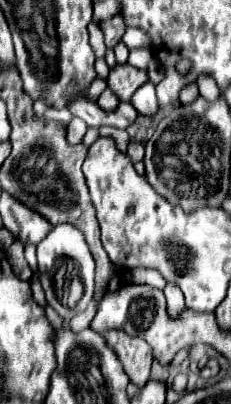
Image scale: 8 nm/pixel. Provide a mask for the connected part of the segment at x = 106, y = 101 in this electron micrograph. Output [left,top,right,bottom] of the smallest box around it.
[98,89,120,111]

